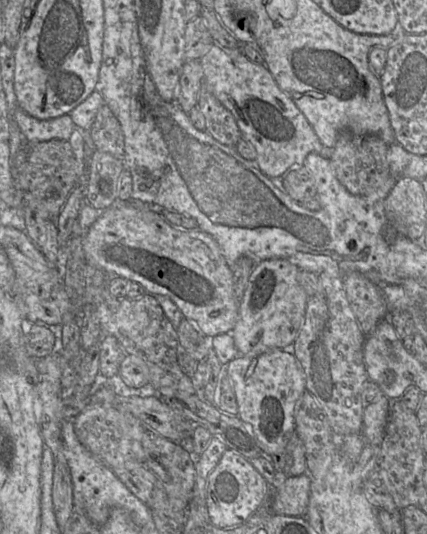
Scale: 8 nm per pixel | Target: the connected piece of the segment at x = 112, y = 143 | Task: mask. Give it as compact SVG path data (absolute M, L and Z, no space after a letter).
M106 103L98 110L88 131L97 150L110 153L116 158L123 158L124 134L120 122Z

